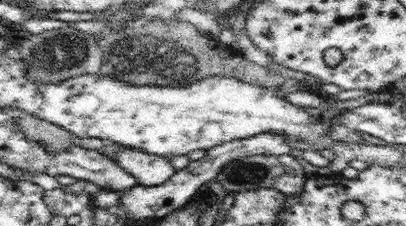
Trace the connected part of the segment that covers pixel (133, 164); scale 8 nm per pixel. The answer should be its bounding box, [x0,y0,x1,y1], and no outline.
[114,146,175,186]

